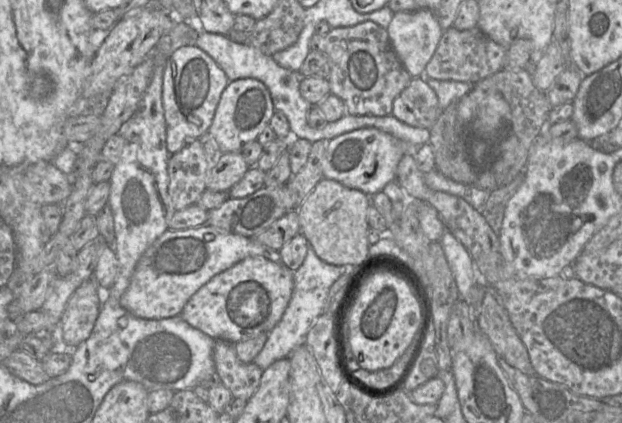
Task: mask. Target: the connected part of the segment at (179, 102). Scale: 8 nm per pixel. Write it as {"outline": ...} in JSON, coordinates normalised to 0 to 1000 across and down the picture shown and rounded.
{"outline":[[[297,106],[275,125],[265,147],[260,206],[267,345],[273,364],[289,357],[334,312],[357,217],[368,196],[357,161],[315,106]]]}

